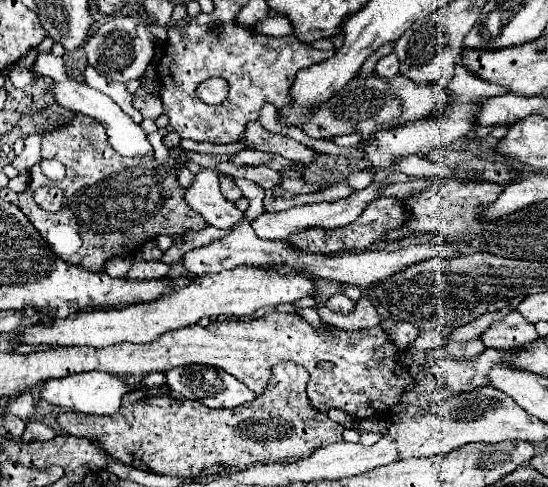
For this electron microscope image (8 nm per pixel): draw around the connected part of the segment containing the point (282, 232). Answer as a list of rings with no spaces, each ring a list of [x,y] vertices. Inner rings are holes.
[[[371,184],[369,188],[361,190],[361,192],[355,192],[353,196],[349,198],[343,198],[339,202],[321,202],[321,204],[303,204],[303,206],[295,206],[291,210],[285,210],[285,212],[263,212],[255,222],[251,222],[255,234],[263,240],[287,240],[287,234],[293,234],[295,230],[305,230],[307,226],[321,226],[321,228],[341,228],[341,226],[347,226],[351,224],[361,212],[363,208],[377,198],[377,192],[379,192],[381,184]]]

